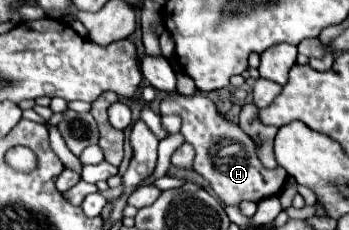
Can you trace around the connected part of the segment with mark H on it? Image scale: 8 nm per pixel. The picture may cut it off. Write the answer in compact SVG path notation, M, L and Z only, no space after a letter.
M177 92L167 94L161 102L161 114L177 114L183 118L181 134L185 142L189 142L197 156L195 156L195 170L211 184L217 198L225 204L239 204L243 200L259 202L263 198L275 196L287 182L287 172L279 166L275 170L265 168L257 158L257 148L245 132L227 122L221 114L217 114L215 104L201 94L195 96L181 96Z

